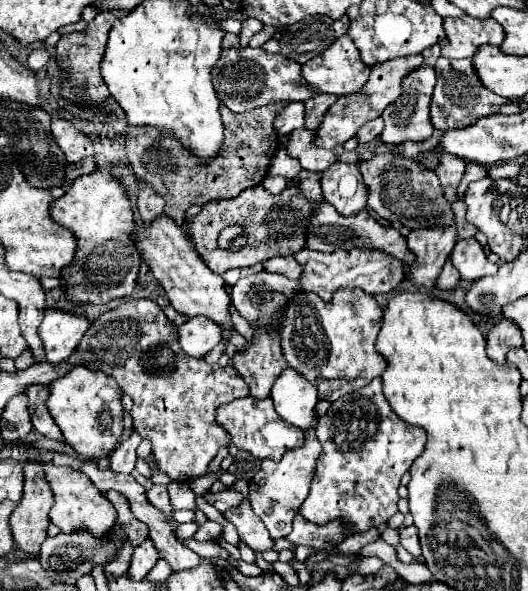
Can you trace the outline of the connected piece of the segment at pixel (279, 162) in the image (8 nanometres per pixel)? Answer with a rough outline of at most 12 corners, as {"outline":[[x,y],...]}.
{"outline":[[277,150],[269,174],[295,180],[301,166],[297,158]]}

